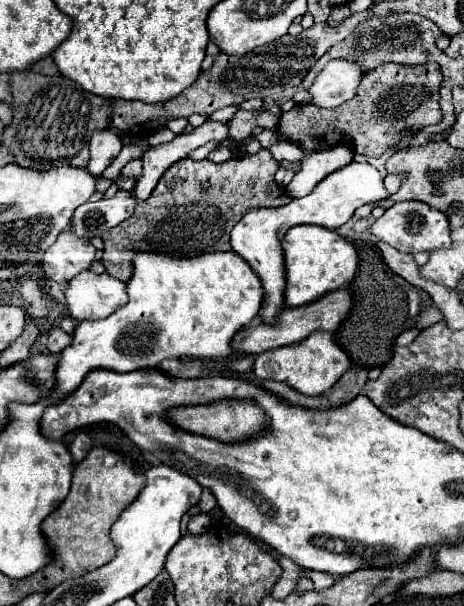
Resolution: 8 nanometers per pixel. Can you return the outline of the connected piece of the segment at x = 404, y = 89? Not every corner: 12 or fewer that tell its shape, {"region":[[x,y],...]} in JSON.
{"region":[[438,63],[378,65],[336,109],[294,105],[278,135],[364,157],[442,121]]}

